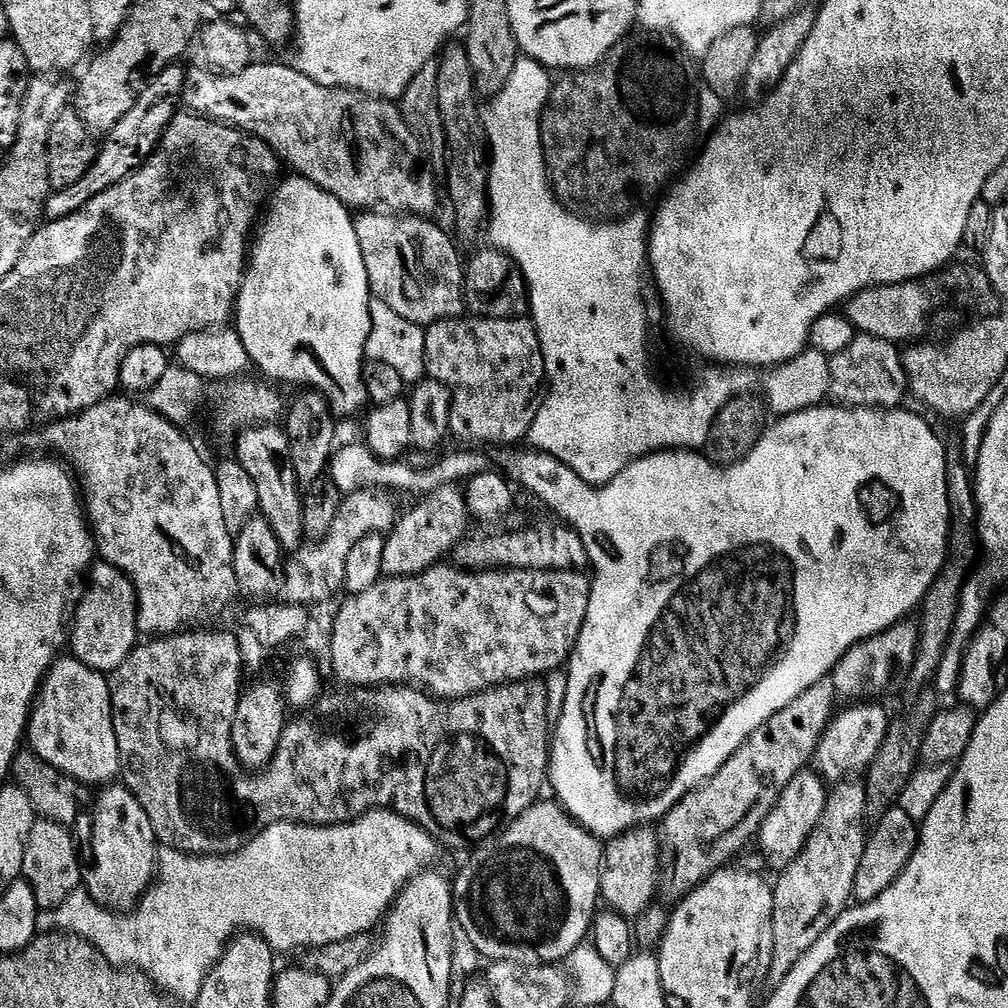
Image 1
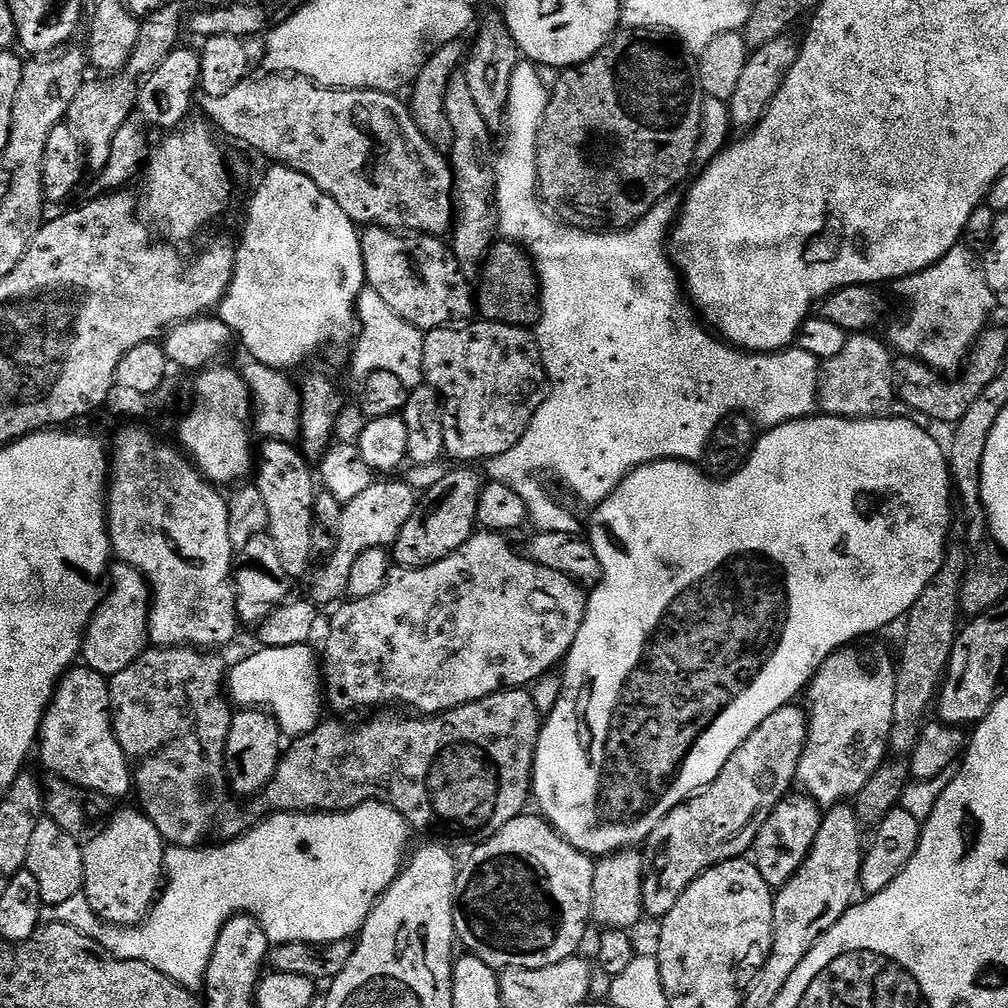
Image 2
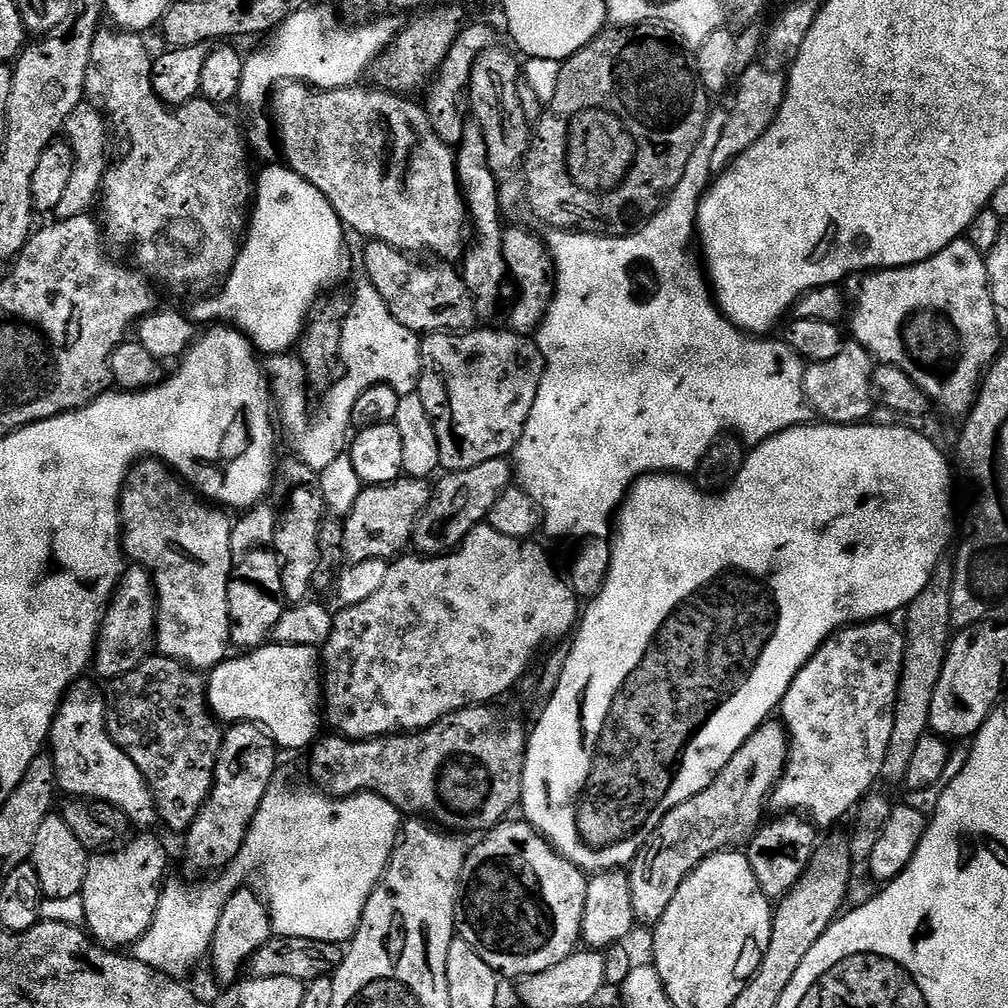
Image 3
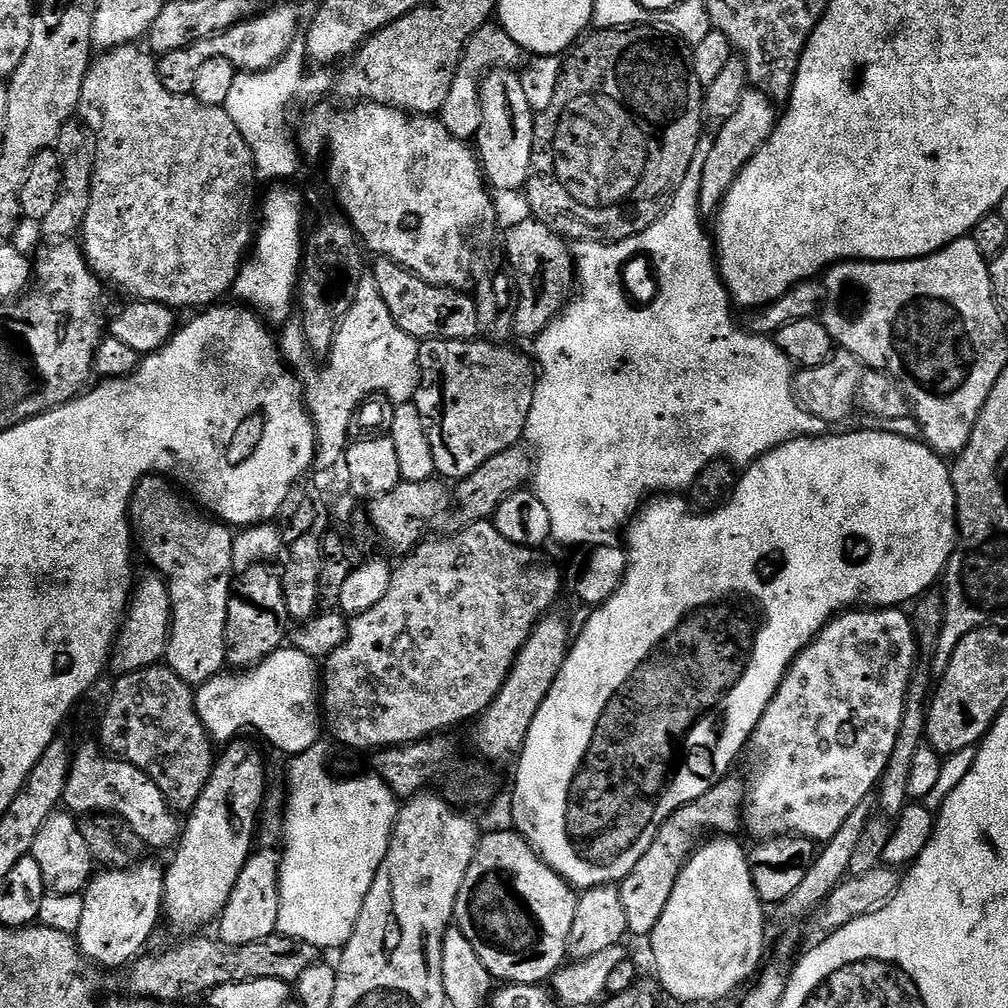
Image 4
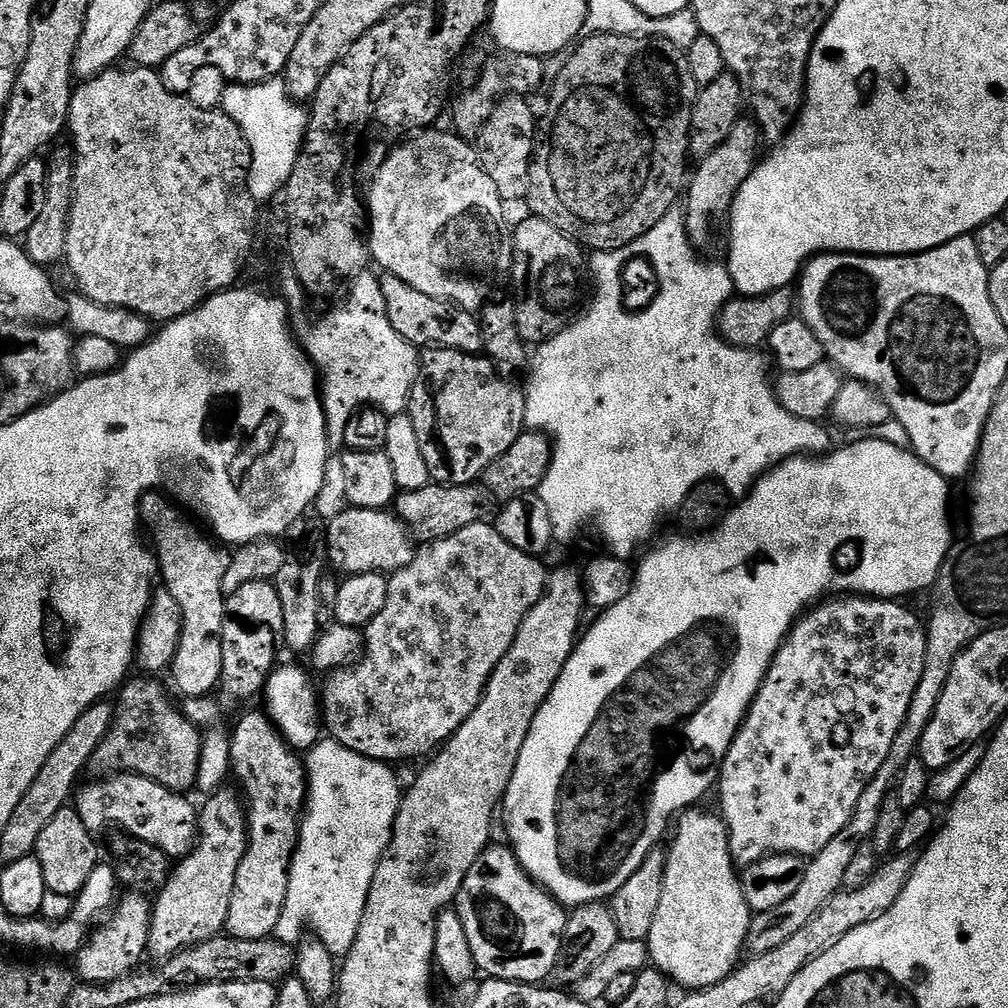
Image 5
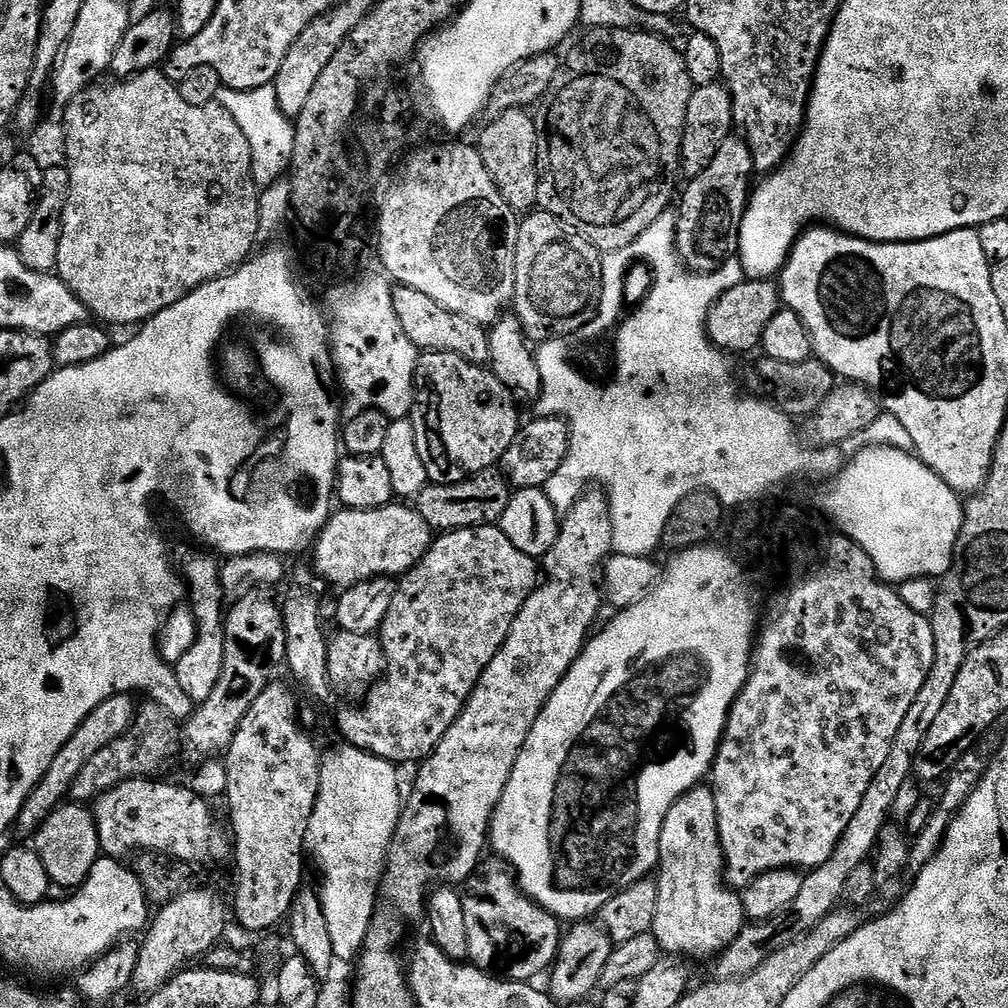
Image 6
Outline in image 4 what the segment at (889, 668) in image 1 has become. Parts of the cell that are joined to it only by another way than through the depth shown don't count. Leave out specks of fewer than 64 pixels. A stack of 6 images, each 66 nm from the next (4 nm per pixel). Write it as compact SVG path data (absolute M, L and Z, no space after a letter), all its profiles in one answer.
M732 774L723 780L719 780L710 790L706 790L706 794L702 794L702 798L698 798L689 804L684 804L678 810L674 810L670 814L670 818L666 818L666 822L662 822L654 842L650 842L650 850L646 850L646 854L642 854L638 866L634 866L634 870L630 870L627 878L621 880L618 885L620 897L622 898L622 910L626 914L626 922L628 923L628 931L633 937L635 935L644 936L644 938L651 937L654 926L658 926L658 918L662 918L662 910L666 908L666 902L670 900L670 894L680 869L684 867L688 857L696 851L698 845L705 839L704 832L712 832L708 834L715 834L720 838L728 838L736 834L736 831L741 831L742 805L745 795L746 788L742 783L741 777L739 780L736 774Z

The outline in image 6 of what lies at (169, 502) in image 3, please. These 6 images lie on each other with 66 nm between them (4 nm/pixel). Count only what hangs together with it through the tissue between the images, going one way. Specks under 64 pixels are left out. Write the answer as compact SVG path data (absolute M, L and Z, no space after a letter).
M215 555L192 556L182 564L182 576L186 581L186 592L192 601L190 607L196 616L198 638L186 655L174 666L178 686L186 690L186 694L193 702L210 698L214 686L218 686L218 678L222 674L222 658L224 657L224 617L226 615L226 601L222 582L220 581L221 561Z

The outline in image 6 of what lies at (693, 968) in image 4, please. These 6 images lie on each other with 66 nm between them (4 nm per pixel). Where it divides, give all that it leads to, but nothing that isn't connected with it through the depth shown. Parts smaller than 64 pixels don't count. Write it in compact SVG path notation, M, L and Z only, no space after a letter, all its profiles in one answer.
M694 787L682 798L678 798L674 806L670 806L662 822L659 872L660 876L655 877L658 910L654 914L651 933L660 944L661 953L695 961L694 959L700 960L703 956L715 957L724 951L726 945L734 942L736 935L744 928L746 917L739 895L726 883L724 851L720 845L720 827L716 817L716 798L711 787Z

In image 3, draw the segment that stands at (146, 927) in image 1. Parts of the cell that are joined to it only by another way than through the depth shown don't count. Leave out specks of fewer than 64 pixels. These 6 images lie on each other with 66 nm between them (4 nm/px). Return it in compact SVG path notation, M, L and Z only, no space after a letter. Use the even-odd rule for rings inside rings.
M280 766L277 767L274 778L266 790L266 798L262 798L262 806L256 811L255 818L252 819L252 824L248 828L244 844L240 848L240 853L236 855L234 864L235 867L240 868L264 868L265 874L268 875L266 903L268 913L272 916L272 931L275 935L310 938L311 940L320 940L324 944L340 946L351 941L352 936L356 933L366 902L370 898L373 888L384 876L384 871L388 869L388 859L392 857L392 851L396 849L401 831L402 814L390 802L386 802L386 798L382 798L373 792L360 792L356 796L333 798L317 790L311 783L296 784L295 778L284 769L284 766ZM232 870L225 871L221 876L224 876L221 880L216 880L197 892L165 887L150 930L134 946L135 959L157 970L192 968L203 956L205 959L209 955L220 914L224 911L226 902L242 884L242 880Z

